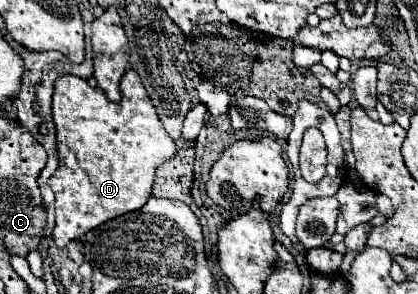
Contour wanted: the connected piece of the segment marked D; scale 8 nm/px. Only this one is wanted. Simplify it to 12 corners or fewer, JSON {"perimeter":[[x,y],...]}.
{"perimeter":[[135,70],[57,78],[53,240],[151,196],[173,158]]}

